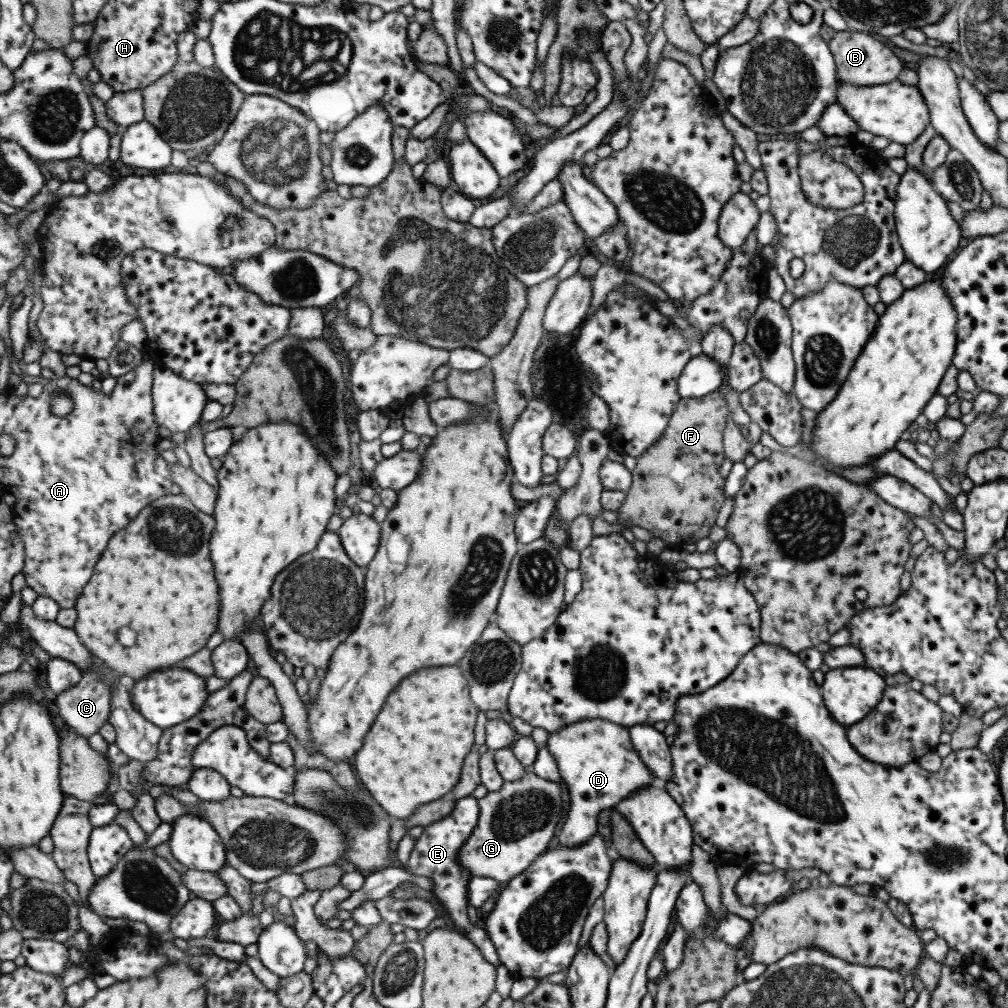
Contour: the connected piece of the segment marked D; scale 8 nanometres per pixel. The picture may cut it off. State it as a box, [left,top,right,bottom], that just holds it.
[549,719,658,846]

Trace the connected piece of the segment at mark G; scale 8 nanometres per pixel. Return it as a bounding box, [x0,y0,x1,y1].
[460,769,563,881]

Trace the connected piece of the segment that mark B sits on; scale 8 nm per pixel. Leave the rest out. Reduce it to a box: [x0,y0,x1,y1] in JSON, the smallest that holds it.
[828,29,903,86]

